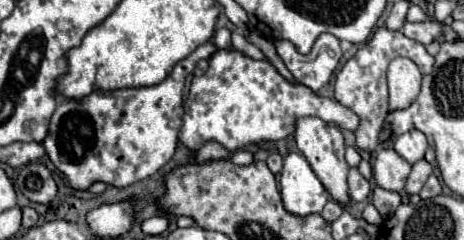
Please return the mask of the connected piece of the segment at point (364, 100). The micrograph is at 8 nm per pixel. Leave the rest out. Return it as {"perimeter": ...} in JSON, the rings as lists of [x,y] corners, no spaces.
{"perimeter":[[[379,28],[373,32],[373,36],[367,40],[367,44],[363,48],[359,48],[359,52],[355,54],[355,58],[351,58],[341,72],[335,76],[335,100],[347,108],[351,108],[359,118],[361,118],[361,126],[359,126],[359,136],[365,142],[375,142],[379,138],[379,130],[385,122],[387,116],[387,84],[385,84],[385,72],[387,66],[393,58],[397,56],[405,56],[409,60],[413,60],[421,74],[429,74],[433,68],[433,56],[425,50],[423,44],[409,40],[407,36],[403,36],[401,32],[393,32],[387,28]]]}

